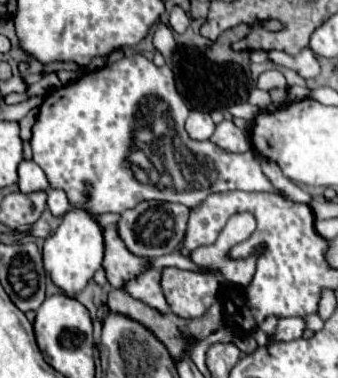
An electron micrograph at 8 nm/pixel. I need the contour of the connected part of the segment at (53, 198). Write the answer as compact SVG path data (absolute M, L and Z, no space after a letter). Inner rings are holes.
M52 189L48 193L48 209L52 211L54 217L62 217L68 211L68 207L70 207L70 203L68 203L68 197L64 191Z

